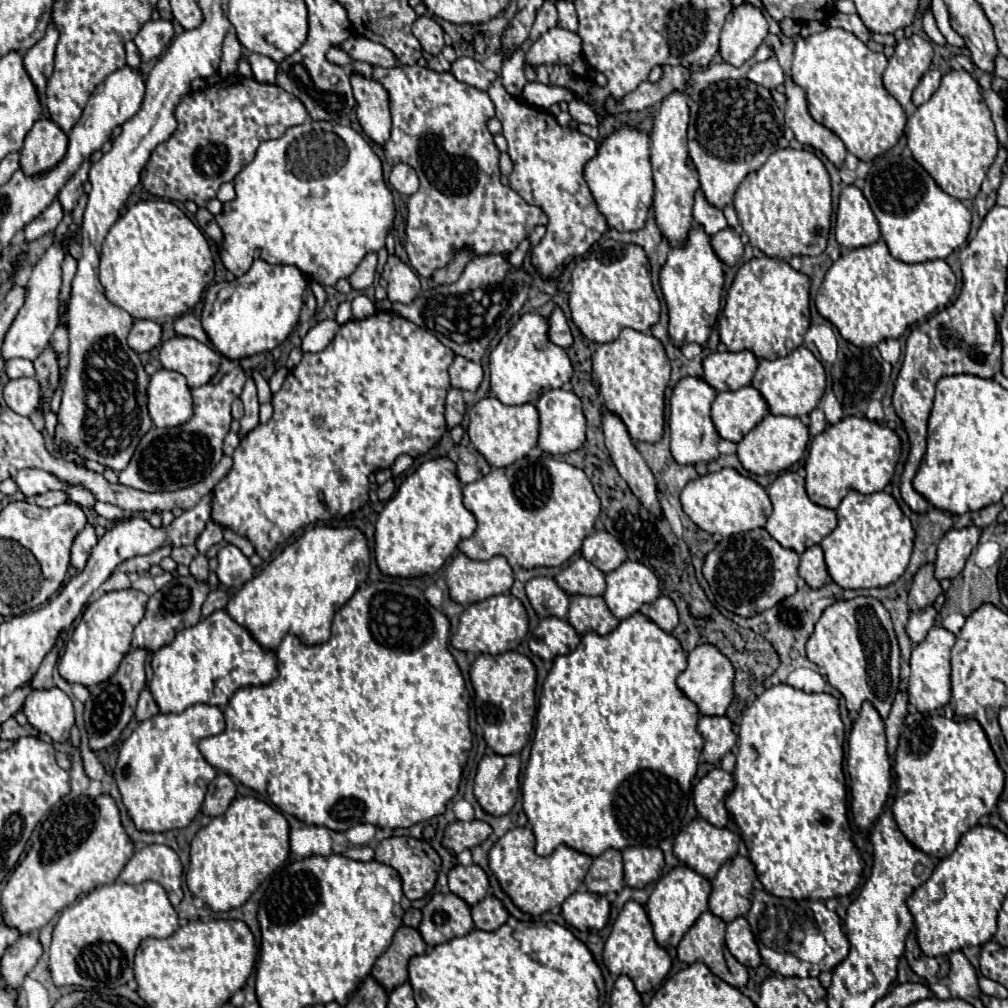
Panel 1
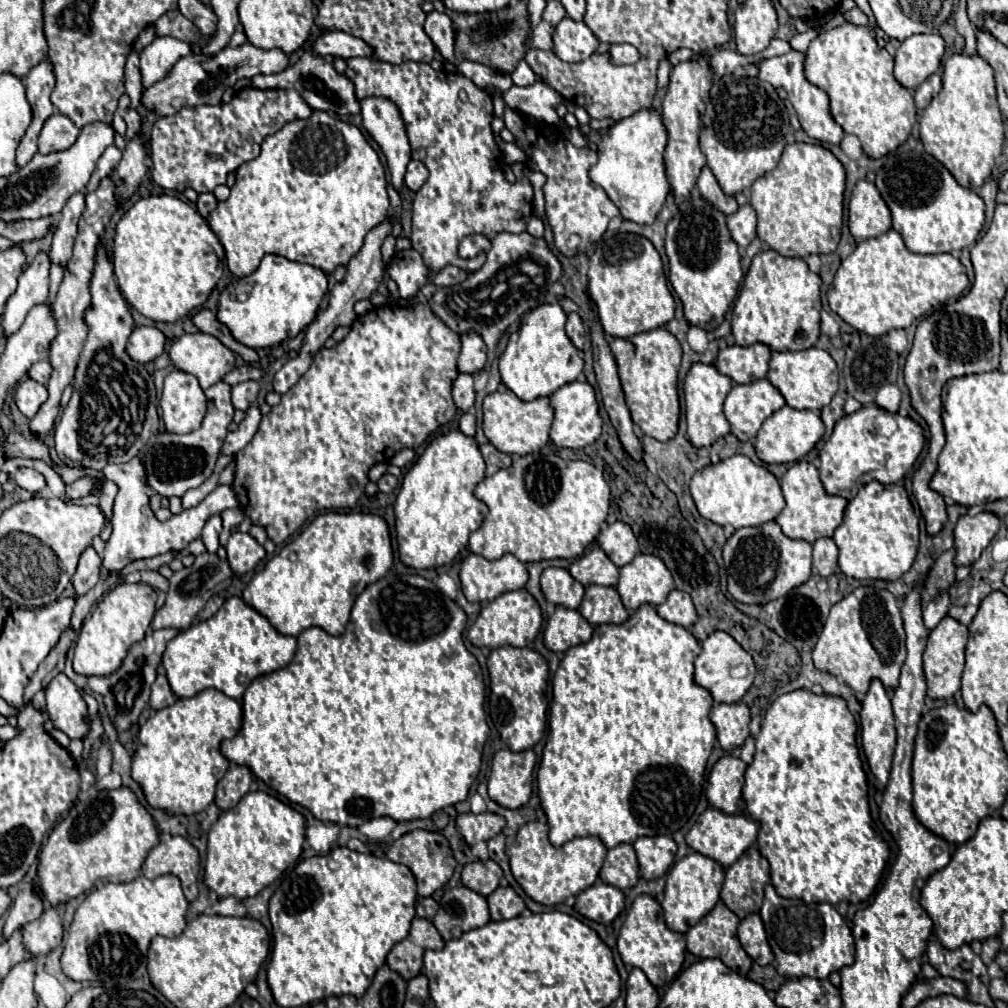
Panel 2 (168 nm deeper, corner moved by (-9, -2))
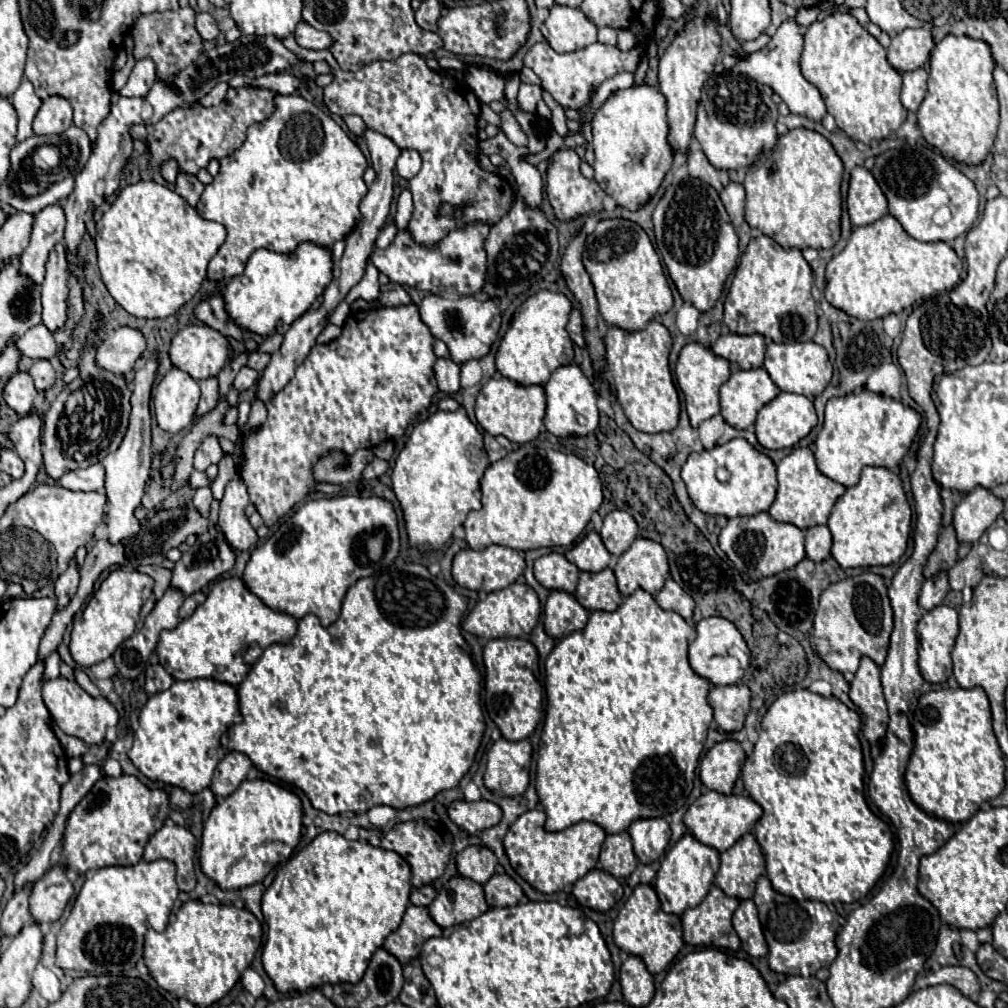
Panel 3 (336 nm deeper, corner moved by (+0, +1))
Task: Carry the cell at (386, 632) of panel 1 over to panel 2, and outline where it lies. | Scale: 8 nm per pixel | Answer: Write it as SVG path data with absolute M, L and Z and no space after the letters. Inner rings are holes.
M394 572L386 574L378 582L370 584L356 598L352 616L344 634L330 636L318 626L306 628L302 634L298 634L298 652L290 664L270 674L260 674L250 682L250 686L242 696L242 708L244 708L242 728L232 740L222 742L222 754L230 762L250 766L252 774L262 778L266 786L280 792L290 802L306 806L318 820L334 822L340 826L360 826L366 820L372 820L378 816L390 816L396 822L430 818L434 812L466 800L468 790L478 776L480 762L482 762L482 748L490 732L486 724L486 714L484 714L486 686L482 680L480 664L474 658L474 654L466 648L462 638L466 620L468 618L464 610L452 598L444 596L434 582L414 574L394 574Z

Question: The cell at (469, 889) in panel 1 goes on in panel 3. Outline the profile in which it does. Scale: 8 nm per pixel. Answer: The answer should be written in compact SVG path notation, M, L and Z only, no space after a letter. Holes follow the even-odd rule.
M483 845L467 847L457 855L459 875L473 879L479 885L489 881L489 877L495 873L495 867L497 867L497 857Z

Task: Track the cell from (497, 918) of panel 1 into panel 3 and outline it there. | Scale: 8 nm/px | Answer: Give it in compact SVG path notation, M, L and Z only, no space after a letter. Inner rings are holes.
M499 873L493 875L485 885L485 899L489 907L507 907L507 905L517 905L523 897L521 887L507 875L507 873Z

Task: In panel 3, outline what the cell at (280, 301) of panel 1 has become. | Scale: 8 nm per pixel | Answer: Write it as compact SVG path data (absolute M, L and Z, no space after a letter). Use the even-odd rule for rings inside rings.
M301 243L293 253L281 255L267 249L257 249L241 275L235 275L223 289L223 299L227 301L227 313L235 325L243 331L253 331L257 335L271 335L277 327L291 325L297 321L325 291L331 283L331 253L325 247L313 243Z

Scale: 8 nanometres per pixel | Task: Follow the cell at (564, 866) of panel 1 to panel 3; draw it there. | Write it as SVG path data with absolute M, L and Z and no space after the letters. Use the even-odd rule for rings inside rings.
M543 809L527 811L515 821L515 825L511 825L507 837L503 839L503 845L511 861L511 867L519 873L519 877L523 877L533 889L541 893L557 893L565 885L573 885L575 881L585 877L597 865L605 831L589 821L581 821L557 833L547 833L543 825L545 825Z

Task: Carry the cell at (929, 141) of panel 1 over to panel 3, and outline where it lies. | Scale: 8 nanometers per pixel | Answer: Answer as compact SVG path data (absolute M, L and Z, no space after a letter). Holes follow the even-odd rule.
M947 35L939 41L931 53L931 71L929 71L929 91L917 111L917 125L929 145L941 151L943 157L953 159L965 165L981 165L993 147L997 125L999 125L999 103L993 83L993 57L987 43L971 37Z

